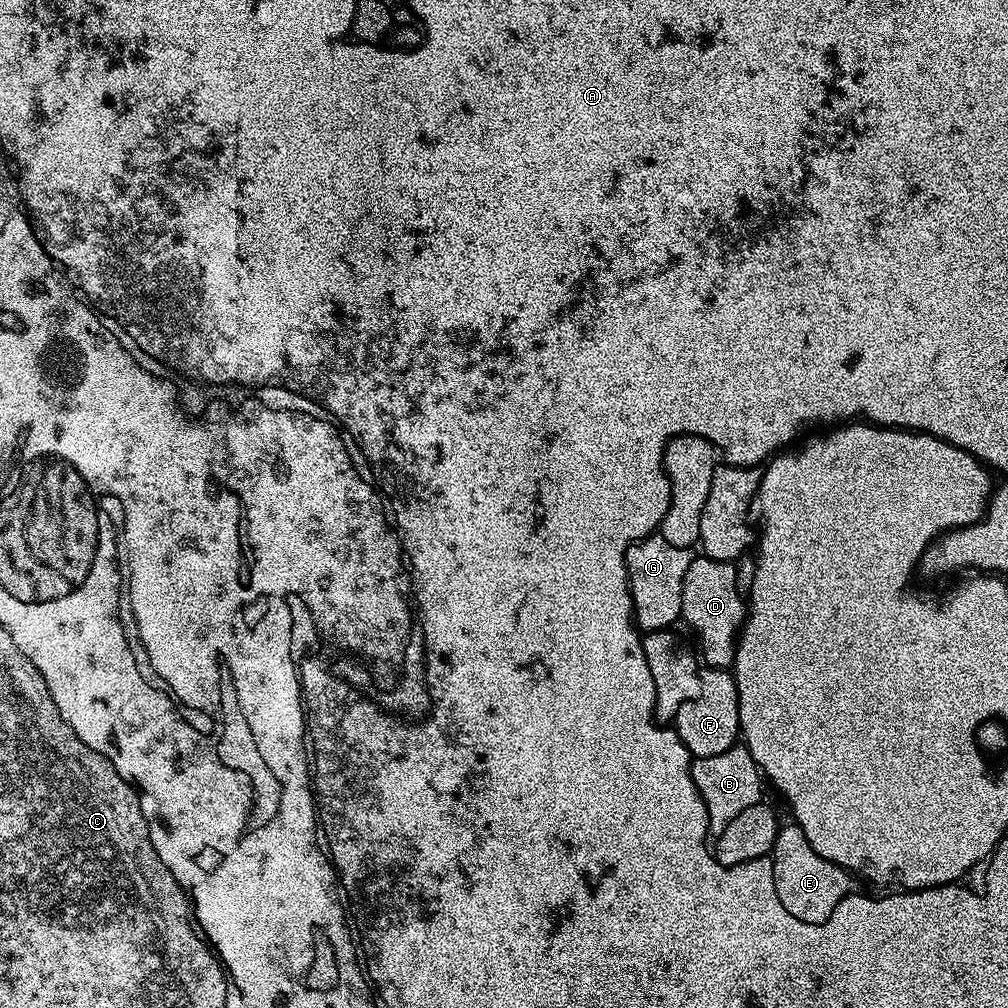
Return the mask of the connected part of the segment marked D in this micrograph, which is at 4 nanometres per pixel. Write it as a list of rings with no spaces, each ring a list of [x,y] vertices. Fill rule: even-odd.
[[[703,554],[693,555],[690,566],[686,569],[686,578],[682,578],[682,610],[680,615],[683,623],[692,627],[696,635],[696,644],[700,647],[698,656],[709,668],[731,669],[736,663],[736,641],[740,635],[740,629],[746,615],[746,600],[740,596],[738,581],[738,568],[735,563],[727,560],[712,560]]]

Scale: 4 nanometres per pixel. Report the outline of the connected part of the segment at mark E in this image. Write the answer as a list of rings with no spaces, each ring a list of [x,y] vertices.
[[[794,822],[785,823],[774,838],[772,847],[772,867],[770,869],[770,888],[778,894],[778,902],[793,914],[816,912],[817,921],[830,918],[841,907],[852,888],[853,877],[834,862],[822,858],[806,838],[806,834]]]

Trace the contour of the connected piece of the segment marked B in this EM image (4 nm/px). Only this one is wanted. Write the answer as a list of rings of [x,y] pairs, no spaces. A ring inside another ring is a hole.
[[[742,742],[732,744],[730,750],[722,750],[722,754],[710,754],[710,758],[693,759],[692,777],[694,786],[706,806],[708,831],[714,834],[719,834],[724,827],[730,826],[732,819],[742,814],[742,810],[750,810],[750,806],[761,803],[762,773]]]

